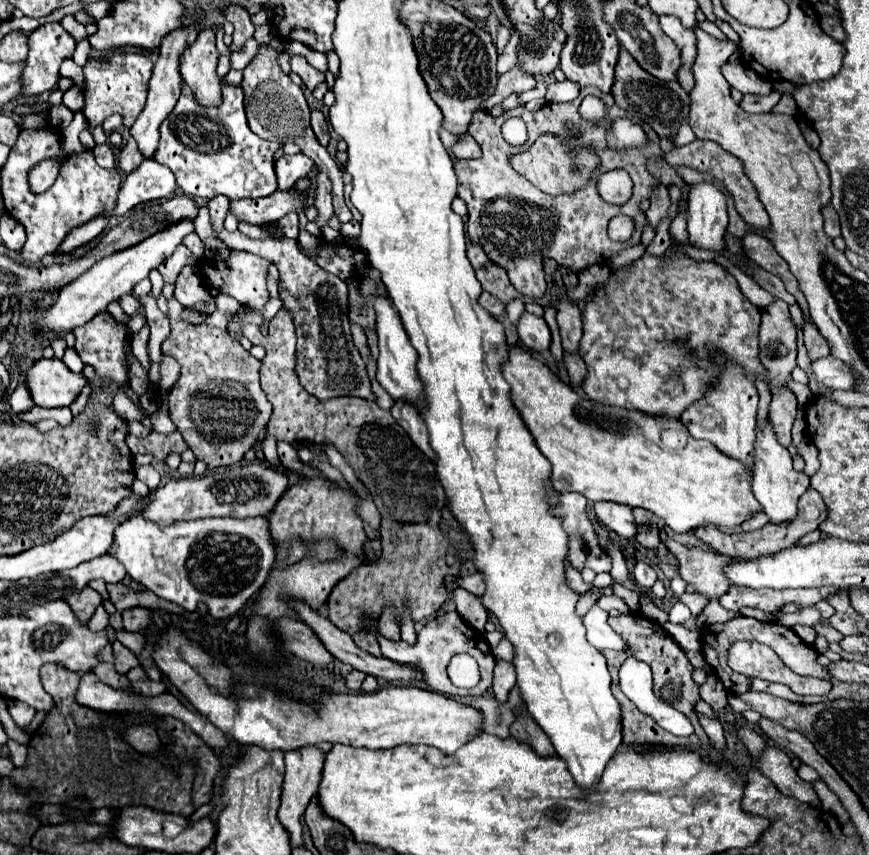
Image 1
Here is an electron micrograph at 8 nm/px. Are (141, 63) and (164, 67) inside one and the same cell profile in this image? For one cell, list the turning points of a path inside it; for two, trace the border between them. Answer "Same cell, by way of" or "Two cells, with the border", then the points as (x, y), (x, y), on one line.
Two cells, with the border (130, 129), (145, 107), (148, 98), (148, 85), (154, 68), (154, 58)

